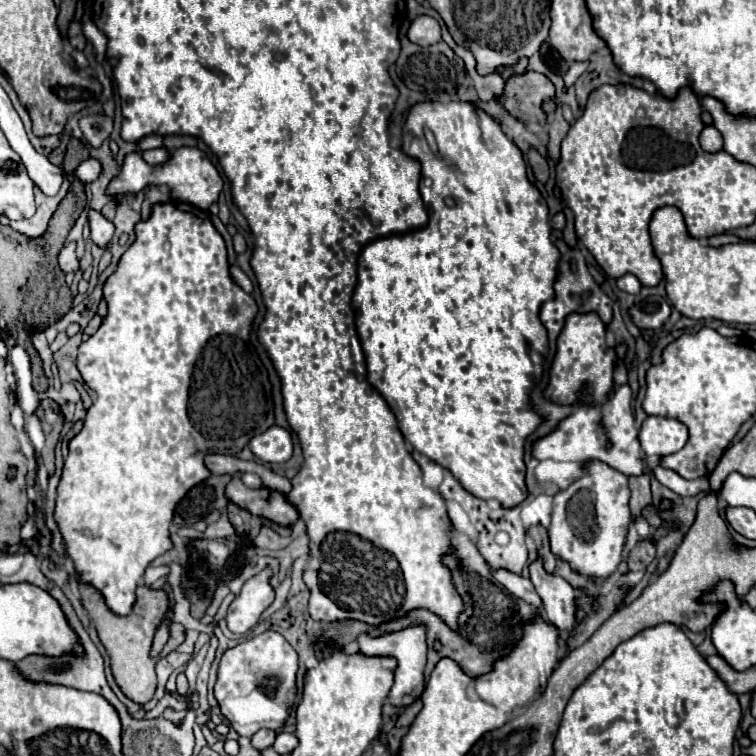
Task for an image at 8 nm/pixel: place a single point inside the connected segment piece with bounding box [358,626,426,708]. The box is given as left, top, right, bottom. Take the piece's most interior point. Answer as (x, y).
(408, 647)

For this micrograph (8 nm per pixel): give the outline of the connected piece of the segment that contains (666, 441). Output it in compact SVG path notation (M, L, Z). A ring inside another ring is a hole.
M648 416L640 428L640 444L646 456L668 456L684 448L688 428L674 418Z

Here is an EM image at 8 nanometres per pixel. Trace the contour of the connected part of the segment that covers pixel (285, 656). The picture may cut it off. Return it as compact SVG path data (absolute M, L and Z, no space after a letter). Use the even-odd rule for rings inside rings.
M272 630L262 632L262 634L254 636L252 640L246 640L242 644L226 650L220 660L218 680L214 685L214 696L218 700L222 716L230 722L230 726L240 736L254 736L260 728L280 730L294 706L294 698L296 698L296 690L298 690L296 672L298 672L296 650L286 642L286 638L282 634L272 632ZM274 676L280 676L282 682ZM274 692L276 692L276 696L272 696Z

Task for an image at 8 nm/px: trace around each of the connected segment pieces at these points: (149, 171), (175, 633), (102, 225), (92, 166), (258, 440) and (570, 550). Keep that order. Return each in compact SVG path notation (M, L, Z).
M178 148L170 154L170 158L164 164L158 164L158 166L146 164L140 152L130 152L126 154L118 176L114 176L112 182L108 184L106 194L112 198L128 196L128 194L138 194L148 186L166 186L170 188L174 202L186 202L200 210L208 210L218 200L224 182L218 170L214 168L214 164L198 148Z
M172 622L172 646L166 646L166 652L162 652L162 656L166 656L168 652L176 650L176 648L184 642L184 636L186 636L184 626L182 626L182 624L174 624L174 622Z
M90 210L88 212L88 222L90 222L90 238L96 246L100 248L106 248L114 236L114 224L108 222L100 212L96 210Z
M88 158L84 162L80 162L80 166L74 170L74 178L78 178L84 184L90 184L100 176L101 170L101 164L98 160Z
M272 426L266 432L254 436L248 442L248 448L262 462L270 462L270 464L286 462L292 456L292 436L288 430L280 426Z
M600 460L588 462L588 478L574 480L554 496L552 524L548 530L552 554L568 562L572 572L584 574L590 580L610 578L622 562L622 550L632 522L628 500L628 478L622 472L608 468Z

